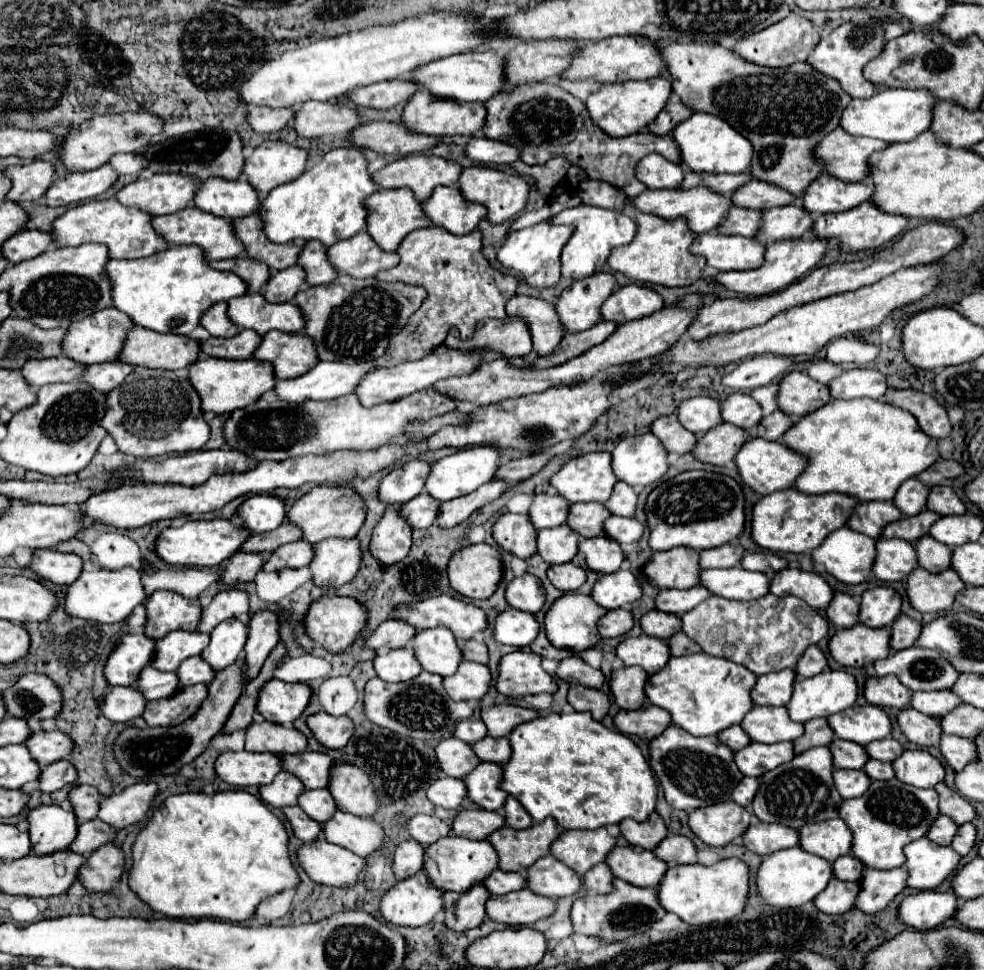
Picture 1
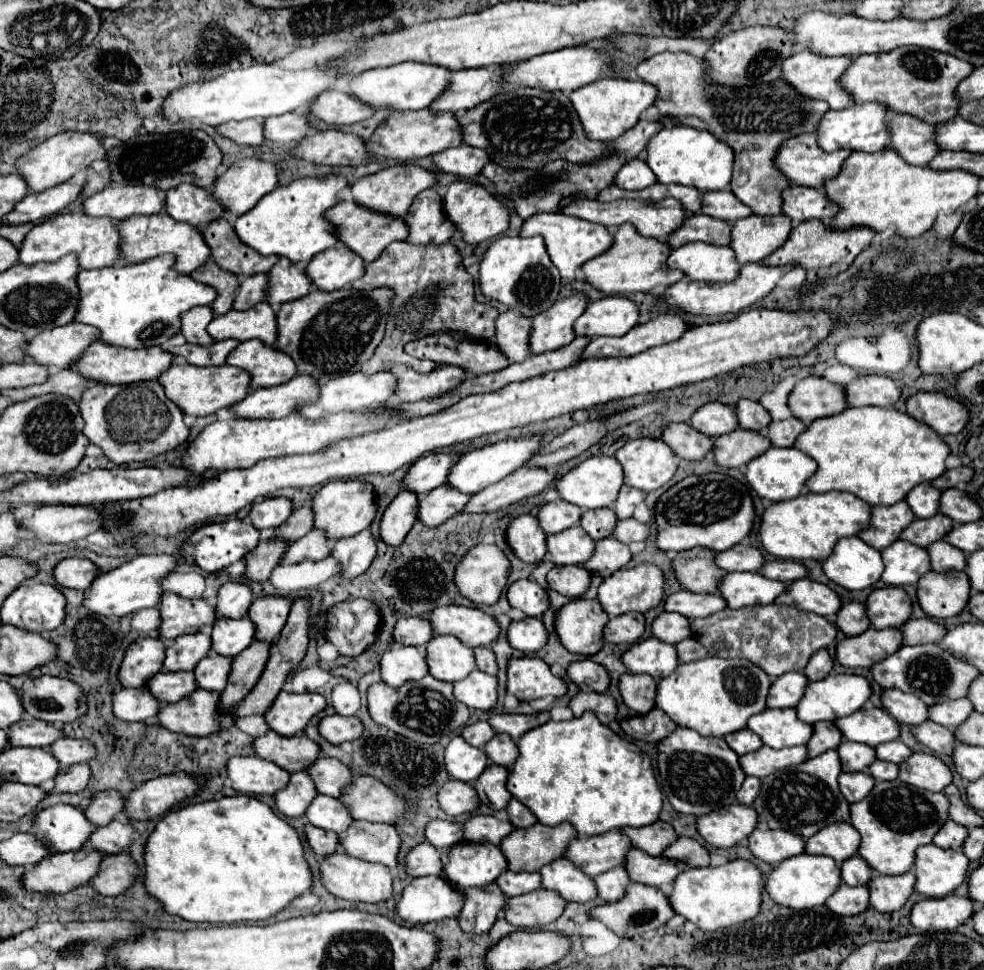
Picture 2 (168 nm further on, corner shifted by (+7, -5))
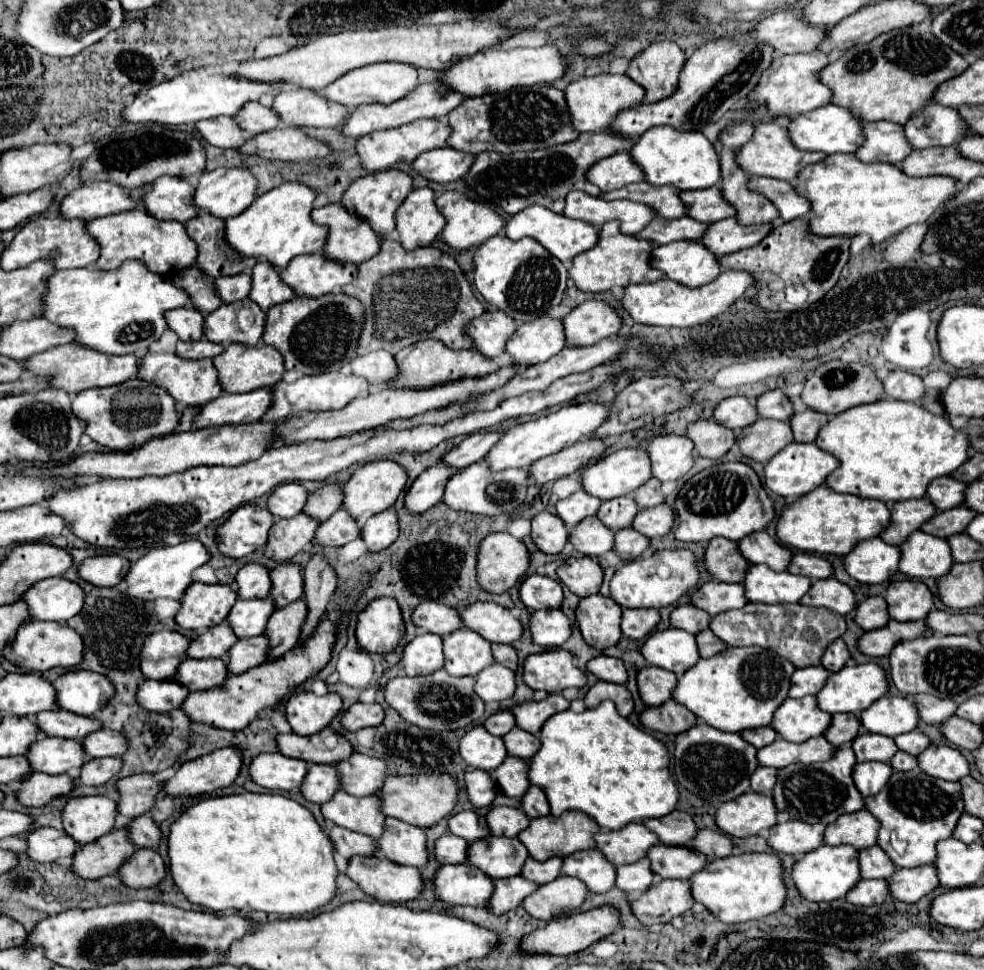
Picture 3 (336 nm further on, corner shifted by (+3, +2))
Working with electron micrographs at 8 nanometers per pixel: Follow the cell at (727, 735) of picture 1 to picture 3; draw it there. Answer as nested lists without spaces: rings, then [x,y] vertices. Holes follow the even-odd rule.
[[[770,726],[754,728],[754,730],[744,730],[744,732],[742,732],[742,738],[744,738],[746,742],[750,742],[752,746],[756,746],[756,748],[764,748],[764,746],[772,744],[772,742],[776,740],[776,736],[778,736],[776,730],[770,728]]]

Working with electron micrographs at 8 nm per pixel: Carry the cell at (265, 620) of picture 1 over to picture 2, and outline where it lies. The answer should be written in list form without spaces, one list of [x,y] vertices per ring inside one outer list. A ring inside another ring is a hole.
[[[288,597],[256,599],[248,611],[248,617],[256,627],[254,639],[264,641],[264,643],[274,643],[288,619],[290,607],[292,607],[292,599],[288,599]]]

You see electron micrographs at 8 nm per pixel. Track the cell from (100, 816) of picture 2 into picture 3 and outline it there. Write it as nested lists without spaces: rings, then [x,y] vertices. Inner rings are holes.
[[[134,774],[128,778],[118,780],[118,812],[122,816],[138,818],[142,814],[148,814],[154,806],[158,794],[162,792],[164,784],[154,774]]]

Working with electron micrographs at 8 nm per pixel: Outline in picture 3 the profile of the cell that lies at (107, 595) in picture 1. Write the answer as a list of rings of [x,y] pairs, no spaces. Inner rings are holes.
[[[184,540],[176,546],[154,548],[138,562],[132,564],[128,576],[124,578],[124,586],[128,586],[128,596],[136,596],[138,600],[154,600],[154,598],[174,598],[180,600],[186,588],[194,582],[194,570],[204,566],[210,560],[208,548],[200,540]]]

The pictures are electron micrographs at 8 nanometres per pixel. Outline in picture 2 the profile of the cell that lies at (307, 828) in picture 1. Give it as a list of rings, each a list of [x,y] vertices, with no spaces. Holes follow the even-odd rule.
[[[310,823],[304,825],[304,837],[308,841],[308,845],[312,847],[312,851],[318,855],[318,857],[324,857],[324,855],[330,855],[338,849],[338,835],[332,833],[332,831],[324,831],[324,829],[318,829]]]

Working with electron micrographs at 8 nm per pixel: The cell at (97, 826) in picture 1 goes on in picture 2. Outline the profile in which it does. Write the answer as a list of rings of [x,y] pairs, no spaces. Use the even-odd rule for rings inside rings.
[[[114,819],[104,827],[96,827],[88,837],[86,845],[100,853],[122,853],[128,851],[132,835],[134,835],[132,825],[124,825]]]

